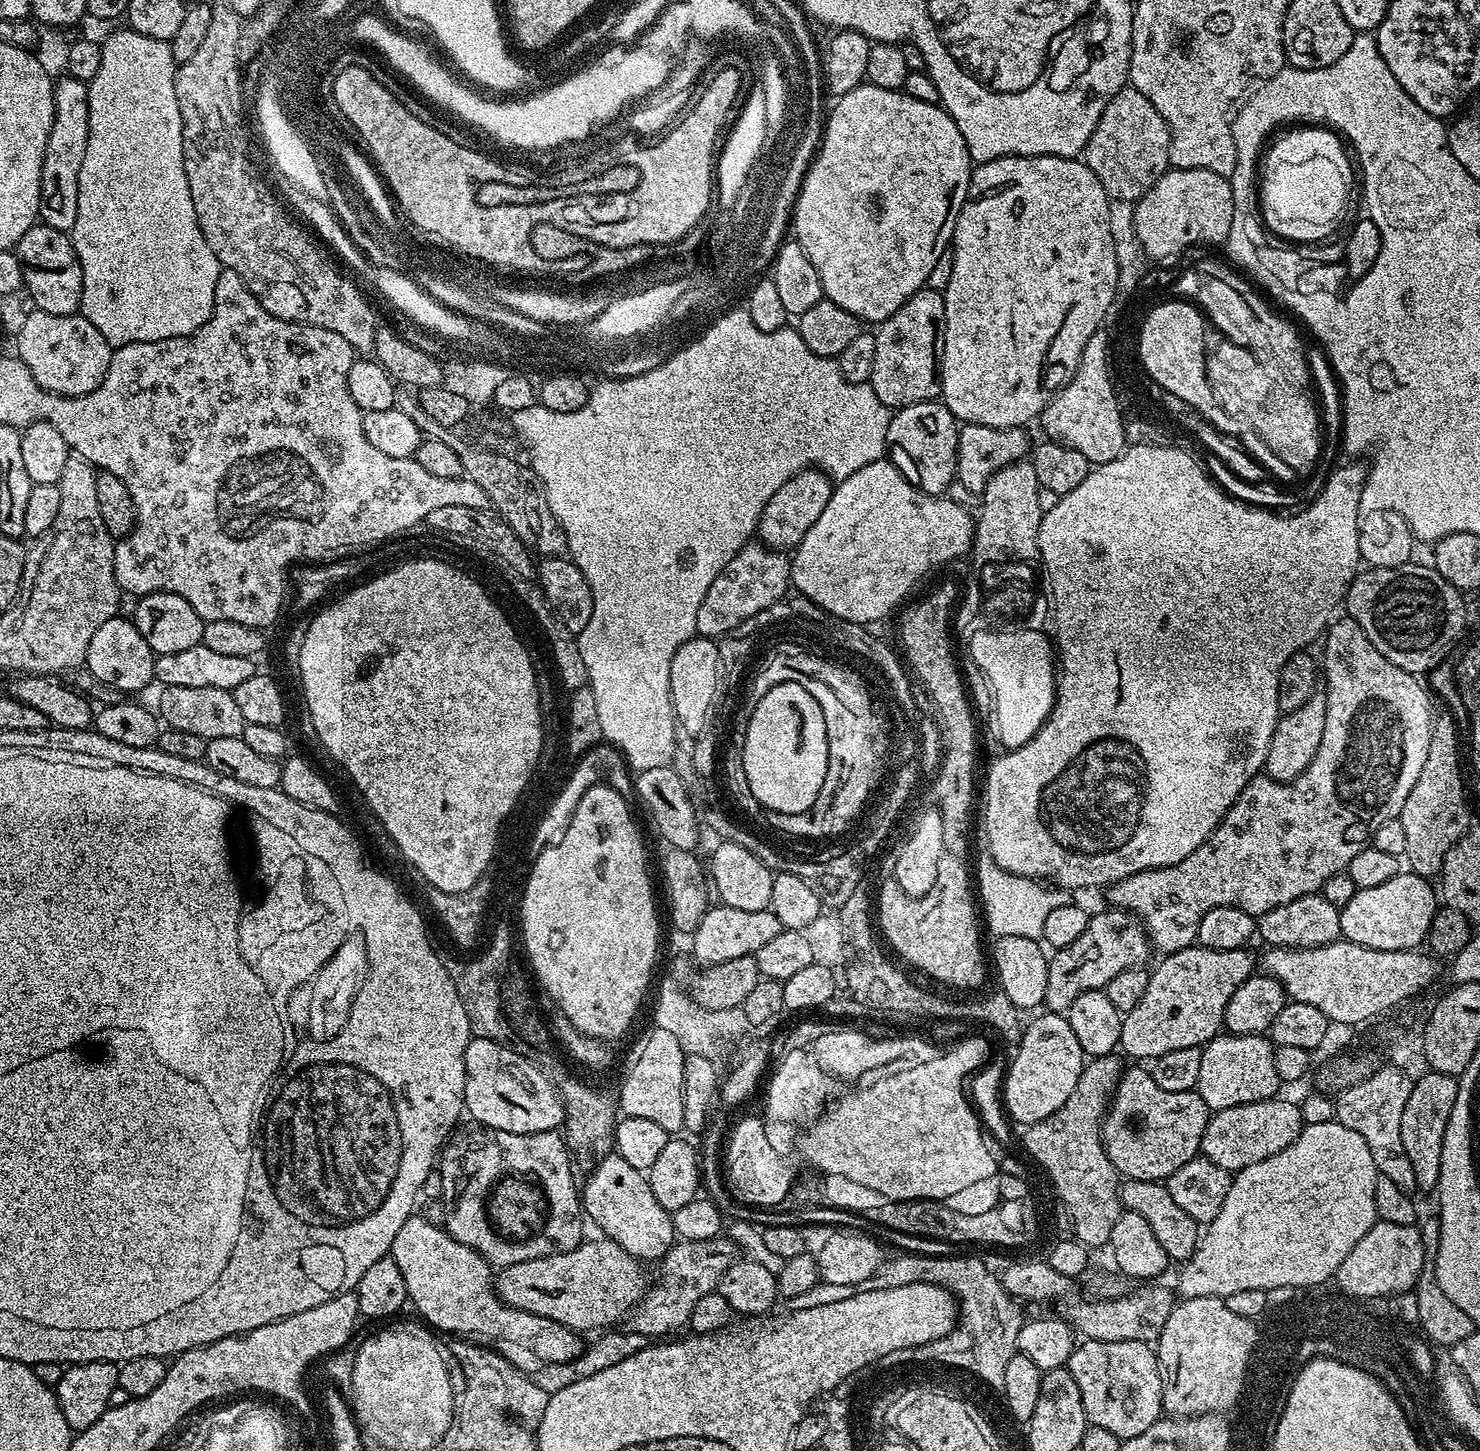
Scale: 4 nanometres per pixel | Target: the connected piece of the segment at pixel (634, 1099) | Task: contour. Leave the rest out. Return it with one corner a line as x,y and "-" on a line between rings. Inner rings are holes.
649,1027
649,1032
644,1032
632,1044
628,1052
628,1061
624,1064
624,1081
618,1084
620,1090
620,1109
624,1116
634,1118
647,1118
648,1121
662,1126
670,1134
676,1134
683,1129
684,1111
682,1110
682,1074
684,1073
685,1053
678,1044
678,1040
669,1031

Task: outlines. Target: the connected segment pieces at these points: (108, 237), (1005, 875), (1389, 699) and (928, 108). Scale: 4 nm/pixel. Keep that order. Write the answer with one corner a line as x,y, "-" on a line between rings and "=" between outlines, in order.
121,27
121,32
116,32
108,41
102,44
102,66
98,66
98,74
94,74
94,78
87,81
88,85
88,121
90,122
90,130
88,131
88,141
86,142
86,158
82,158
82,170
78,170
78,218
74,222
71,230
72,245
76,251
76,257
80,260
82,266
82,298
80,299
80,312
94,326
98,326
98,330
102,330
102,334
108,339
109,344
119,346
122,344
133,344
134,342
158,342
162,338
178,338
179,336
188,336
194,330
201,328
210,317
214,310
214,290
218,286
218,278
222,271
220,259
214,254
214,250
210,250
210,246
206,242
206,238
202,237
197,231
196,222
193,220
192,203
188,197
188,183
181,172
181,155
180,155
180,126
182,124
182,114
178,110
178,98
176,97
176,69
178,67
174,54
172,53
172,45
167,40
159,40
158,38
146,38
146,34
138,34
131,28
=
984,858
977,868
975,865
974,884
978,889
978,904
982,909
983,923
987,931
989,928
994,934
993,937
996,938
1013,936
1040,940
1046,917
1057,906
1066,906
1070,903
1067,891
1038,880
1031,880
1028,876
1013,876
1005,868
998,867
991,858
=
1344,614
1339,618
1333,619
1326,629
1326,635
1323,637
1324,644
1324,664
1322,660
1322,680
1328,683
1326,687
1326,730
1322,730
1322,742
1318,746
1318,754
1314,754
1314,760
1306,766
1298,778
1289,780
1272,780
1266,775
1255,776
1245,788
1240,791
1240,796
1230,806
1228,812
1222,818
1219,826
1212,831
1210,838
1190,858
1182,858
1169,868
1155,868
1134,874
1125,880
1119,880
1116,884
1109,884
1106,889
1108,895
1108,904
1114,908
1120,908
1123,912
1131,912
1141,924
1144,925
1145,932
1148,933
1148,939
1151,947
1160,951
1160,954
1177,952
1183,948
1190,948
1196,944
1196,935
1198,934
1198,922
1202,922
1202,917
1209,910
1214,910
1214,906
1234,906
1238,910
1246,910
1246,914
1259,918
1267,911
1273,910
1278,906
1283,906
1292,902
1303,895
1314,895
1319,893
1320,887
1326,882
1326,878
1331,878
1333,874
1345,871
1350,866
1350,858
1358,854
1358,850
1369,847
1374,830
1382,826
1382,822
1390,822
1397,819
1402,810
1402,802
1406,802
1406,794
1410,794
1414,782
1418,782
1418,773
1422,771
1422,766
1426,763
1426,750
1430,750
1430,734
1432,733
1432,721
1434,711
1432,712
1432,700
1428,697
1428,692
1419,684
1417,677
1411,672
1402,670
1390,662
1390,658
1382,658
1378,650
1366,638
1362,626
1354,622
1351,616
=
867,82
839,97
835,103
832,113
827,113
823,140
812,160
808,184
802,186
800,209
794,218
794,238
801,244
802,250
806,250
806,257
810,258
810,262
814,262
814,270
818,270
822,290
830,302
842,306
842,310
850,310
850,314
857,316
861,322
879,322
890,318
890,314
894,314
894,310
898,310
902,302
909,300
919,288
927,285
930,270
934,270
938,258
942,258
942,254
949,251
956,219
968,198
974,161
966,150
962,130
958,130
954,118
944,111
940,104
918,102
918,98
910,98
903,90
882,90
882,86

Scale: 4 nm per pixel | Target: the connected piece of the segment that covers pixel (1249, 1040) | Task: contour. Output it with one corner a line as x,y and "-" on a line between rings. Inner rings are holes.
1221,1034
1209,1040
1202,1048
1202,1067
1195,1091
1210,1110
1242,1106
1246,1102
1273,1099
1282,1085
1278,1070
1274,1070
1274,1045
1263,1035
1234,1036

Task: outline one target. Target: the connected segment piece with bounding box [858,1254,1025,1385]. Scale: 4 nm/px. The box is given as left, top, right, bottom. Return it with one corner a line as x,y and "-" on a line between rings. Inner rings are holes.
898,1254
893,1258
889,1257
884,1262
882,1269
859,1284
858,1288
862,1292
890,1289
895,1286
904,1286
904,1280
911,1280
913,1284
936,1284
951,1292
958,1305
956,1327
941,1340
918,1345
918,1349
920,1349
918,1358
936,1358
936,1360
946,1361
947,1364
967,1365
967,1368
975,1369
975,1372
979,1372
980,1376
984,1376
991,1384
1000,1385
1004,1381
1006,1365
1009,1364
1012,1356
1017,1355
1018,1330
1023,1326
1025,1317
1020,1316
1021,1305
1009,1296
1008,1291
1000,1285
999,1275
995,1271
992,1273
976,1256
962,1256
962,1254
938,1257
917,1255
914,1260
903,1260

